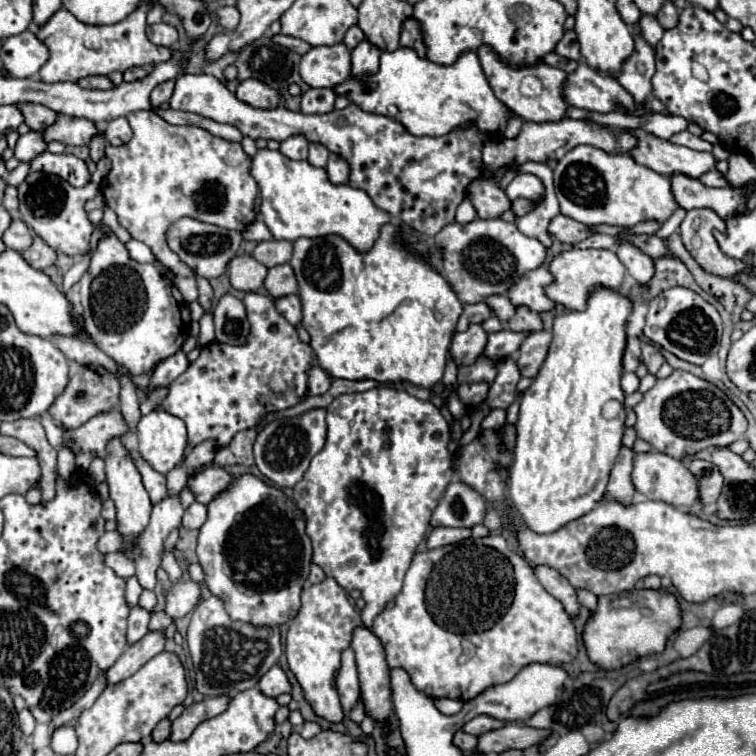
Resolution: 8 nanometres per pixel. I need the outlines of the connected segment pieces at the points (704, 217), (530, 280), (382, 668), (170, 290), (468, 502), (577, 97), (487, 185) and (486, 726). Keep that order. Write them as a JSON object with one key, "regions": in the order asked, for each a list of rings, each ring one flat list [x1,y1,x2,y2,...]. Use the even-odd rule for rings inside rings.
{"regions":[[[695,208,687,212,679,234,687,250,707,272,723,278,733,278,733,274,739,274,747,266,741,260,725,256,721,252,713,236,713,228,725,230,725,222,719,218,719,214,711,208]],[[539,266,531,272,527,272,525,276,519,278,519,282,515,282,507,296,513,302,513,306,529,306,533,312,547,312,551,310,555,304,545,296,545,288,549,282,553,282,553,276,549,274,549,270,545,266]],[[363,624,353,630,351,648,357,658,357,670,361,680,361,698,365,710,373,720,387,722,391,712,391,684,389,684,389,666,385,662,385,650,381,640,373,630]],[[109,232,107,238,103,238,91,258,89,270,83,274,83,278,67,292,67,300,71,302,73,316,79,324,83,324,85,336,101,348,105,354,109,354,117,364,125,366,133,376,145,374,151,368,155,368,165,358,173,356,177,350,181,350,187,332,189,332,189,306,183,300,177,286,163,276,153,264,139,264,131,260,125,244]],[[453,480,431,516,431,526,465,526,481,524,487,514,487,504,481,494,459,480]],[[579,62,577,70,567,74,563,82,563,98,569,106,601,114,615,110,617,102,635,106,633,96,613,76,605,76,585,62]],[[477,178,467,188,469,200,473,202,479,218,499,218,511,210,511,200,497,186,497,178]],[[477,716,477,718,473,718,473,720,469,720,465,726,463,726,463,730,467,732,467,734,473,734,473,736,477,736,477,734,485,734,485,730,497,730,497,728,501,728,501,726,505,726,505,722,503,720,497,720,497,718,491,718,491,716]]]}

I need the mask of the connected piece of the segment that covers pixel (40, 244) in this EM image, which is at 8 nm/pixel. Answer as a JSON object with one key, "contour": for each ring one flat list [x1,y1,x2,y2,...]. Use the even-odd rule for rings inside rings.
{"contour":[[33,236,33,246,25,252,25,260,37,270,45,270,55,264,55,258,57,258,57,252,45,240,41,240,39,236]]}

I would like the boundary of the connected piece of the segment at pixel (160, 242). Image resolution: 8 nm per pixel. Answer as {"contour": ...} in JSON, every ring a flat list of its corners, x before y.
{"contour":[[151,110,131,112,127,120,133,128,133,138,125,146,109,146,105,150,105,156,111,158,113,164,109,176,101,186,105,204,115,210,119,224,127,228,131,238,145,242,159,258,159,262,169,266,177,276,197,280,199,304,205,310,203,318,199,320,199,344,207,346,215,338,213,312,209,312,213,288,207,278,197,276,179,260,177,254,169,250,165,232,183,216,243,232,245,226,257,218,255,200,259,196,259,188,249,174,251,158,245,154,239,142,223,140,197,126,167,124]]}

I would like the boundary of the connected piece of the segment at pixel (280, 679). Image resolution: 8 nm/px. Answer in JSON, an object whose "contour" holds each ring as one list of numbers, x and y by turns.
{"contour":[[275,664,261,680,259,680,259,688,265,696,271,696,271,698,277,698,279,694,283,692,291,692,291,684,289,684,289,678,287,674,281,670,279,664]]}

